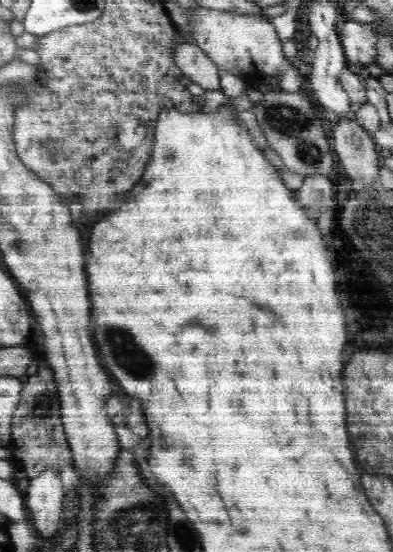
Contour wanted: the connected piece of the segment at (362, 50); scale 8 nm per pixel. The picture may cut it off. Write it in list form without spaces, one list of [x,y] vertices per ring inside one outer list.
[[[348,18],[340,26],[339,33],[348,65],[357,68],[375,64],[377,38],[373,23],[361,24]]]

